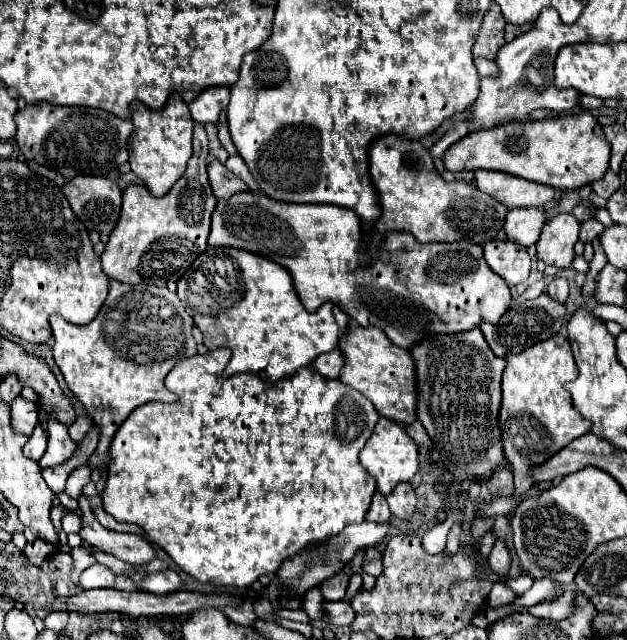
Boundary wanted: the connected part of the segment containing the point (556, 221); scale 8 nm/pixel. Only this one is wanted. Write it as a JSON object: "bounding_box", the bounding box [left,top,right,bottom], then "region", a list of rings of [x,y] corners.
{"bounding_box":[537,213,579,269],"region":[[[571,213],[555,215],[547,221],[543,227],[543,233],[537,247],[537,259],[545,265],[555,265],[559,269],[571,267],[571,261],[575,257],[573,245],[579,239],[579,221]]]}

